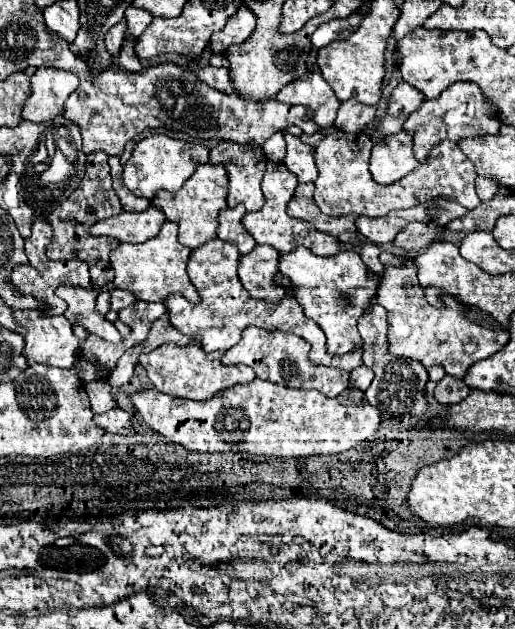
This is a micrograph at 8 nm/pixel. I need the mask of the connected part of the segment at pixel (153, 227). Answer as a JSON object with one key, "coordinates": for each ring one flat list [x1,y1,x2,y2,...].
{"coordinates":[[151,204,143,212,121,212,115,218,101,220,91,228,91,234,113,236,119,242,145,242,159,232,163,222,163,212]]}

